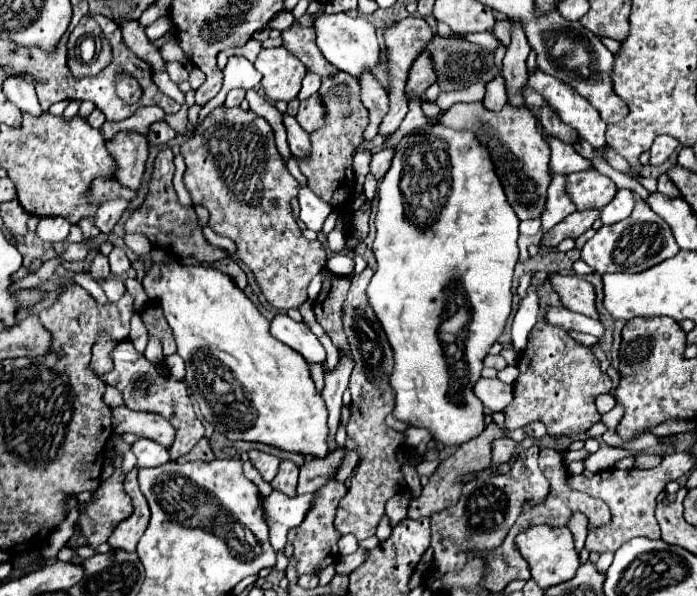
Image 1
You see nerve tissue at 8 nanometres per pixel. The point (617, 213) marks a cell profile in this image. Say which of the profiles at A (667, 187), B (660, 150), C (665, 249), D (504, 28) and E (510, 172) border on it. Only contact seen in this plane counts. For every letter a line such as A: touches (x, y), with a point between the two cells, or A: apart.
A: apart
B: apart
C: touches (623, 218)
D: apart
E: apart

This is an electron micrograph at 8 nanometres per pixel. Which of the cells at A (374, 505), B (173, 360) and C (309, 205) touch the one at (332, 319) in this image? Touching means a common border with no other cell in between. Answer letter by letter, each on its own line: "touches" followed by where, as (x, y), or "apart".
A: touches (342, 321)
B: apart
C: apart

